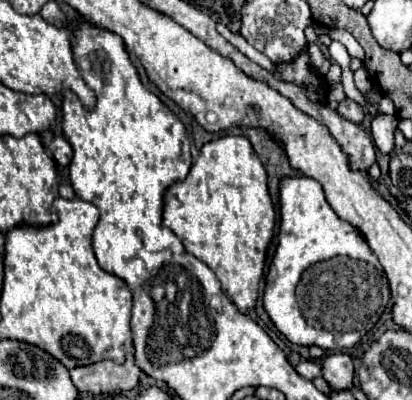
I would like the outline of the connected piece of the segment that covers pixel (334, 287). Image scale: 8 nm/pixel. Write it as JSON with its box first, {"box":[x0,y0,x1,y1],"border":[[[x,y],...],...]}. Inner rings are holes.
{"box":[264,177,390,351],"border":[[[286,177],[280,183],[280,231],[278,247],[266,275],[264,309],[276,329],[290,343],[316,345],[326,351],[342,351],[354,347],[380,319],[388,305],[390,289],[382,265],[368,249],[364,237],[328,205],[322,185],[310,177]]]}

